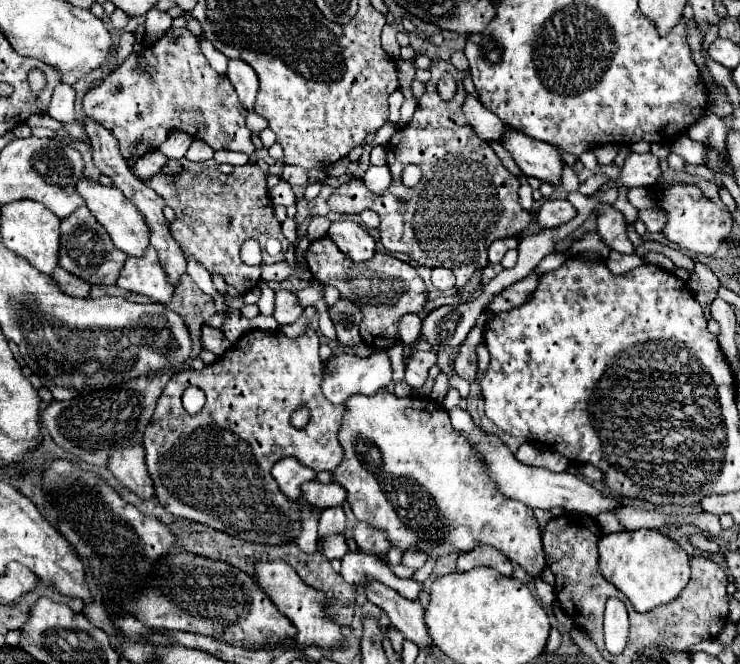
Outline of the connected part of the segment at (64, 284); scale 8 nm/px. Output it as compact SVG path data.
M60 267L54 269L54 273L50 275L52 281L60 287L60 291L64 291L66 295L76 295L76 297L88 297L88 291L90 291L90 285L84 283L82 279L70 275L68 271L62 271Z

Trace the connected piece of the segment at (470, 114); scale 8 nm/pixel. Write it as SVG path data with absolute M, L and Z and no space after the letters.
M466 95L464 103L462 103L462 111L464 111L464 117L468 119L468 123L472 125L472 129L476 131L478 137L482 137L486 141L502 137L504 125L500 123L500 119L496 115L486 111L474 95Z

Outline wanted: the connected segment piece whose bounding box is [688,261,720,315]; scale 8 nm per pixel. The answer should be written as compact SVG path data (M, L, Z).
M696 261L694 265L694 273L690 275L688 279L688 287L690 291L694 293L696 301L702 305L702 309L706 311L708 315L708 309L710 309L710 303L714 301L716 297L716 291L718 291L718 277L714 275L714 271L710 267L706 267L704 263Z

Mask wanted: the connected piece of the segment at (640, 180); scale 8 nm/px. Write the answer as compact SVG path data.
M630 153L626 157L626 163L622 167L622 173L616 181L616 185L626 187L654 187L654 183L660 179L662 171L658 167L658 159L652 153Z

